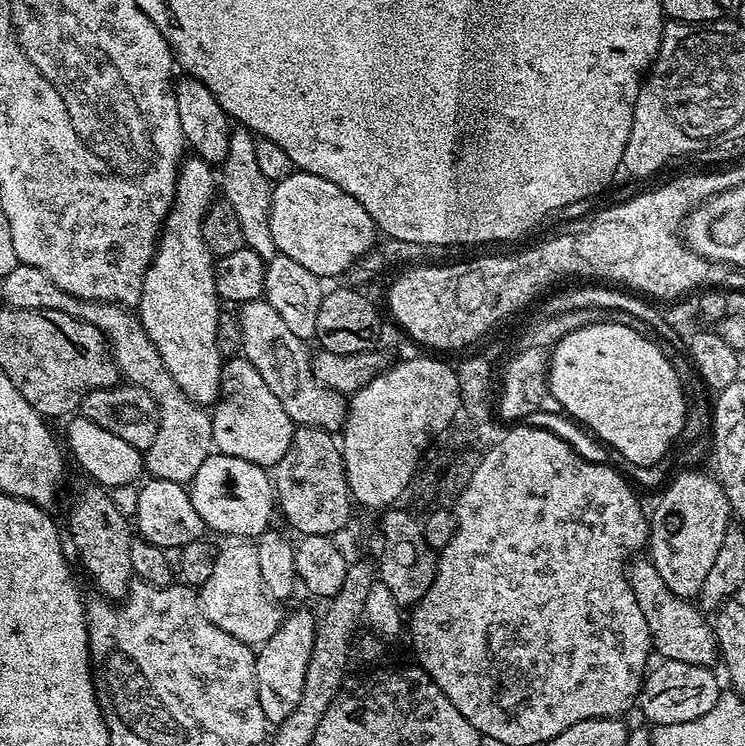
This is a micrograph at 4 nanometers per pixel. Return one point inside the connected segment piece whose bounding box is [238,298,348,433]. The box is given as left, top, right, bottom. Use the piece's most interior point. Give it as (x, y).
(282, 358)

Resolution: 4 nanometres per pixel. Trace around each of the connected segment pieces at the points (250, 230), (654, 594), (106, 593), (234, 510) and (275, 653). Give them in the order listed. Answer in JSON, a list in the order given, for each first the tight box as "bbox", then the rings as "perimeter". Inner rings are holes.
[{"bbox":[218,127,277,261],"perimeter":[[[233,127],[229,134],[229,145],[226,146],[226,158],[218,165],[218,188],[222,198],[234,206],[234,214],[242,229],[244,247],[254,250],[264,261],[277,256],[274,246],[274,234],[270,234],[270,202],[272,201],[273,181],[262,174],[254,154],[257,137],[247,128]]]},{"bbox":[626,559,718,668],"perimeter":[[[633,559],[627,565],[626,575],[630,590],[638,602],[638,610],[642,610],[642,618],[646,618],[655,655],[660,655],[664,660],[690,662],[703,668],[715,665],[718,660],[718,649],[709,617],[701,612],[691,599],[674,594],[674,590],[670,590],[670,586],[662,582],[662,574],[654,570],[651,559],[643,559]]]},{"bbox":[68,486,134,602],"perimeter":[[[99,486],[84,488],[72,500],[72,509],[68,512],[68,532],[72,535],[72,544],[84,563],[90,579],[105,600],[119,602],[128,595],[133,583],[130,566],[130,542],[134,539],[130,520],[120,513],[120,508],[111,500],[109,493]]]},{"bbox":[189,452,276,540],"perimeter":[[[213,452],[202,462],[189,485],[189,496],[194,510],[205,527],[228,535],[228,538],[252,540],[269,529],[276,510],[275,485],[265,468],[246,459]]]},{"bbox":[256,608,317,725],"perimeter":[[[304,608],[290,613],[289,616],[287,613],[272,637],[265,644],[259,645],[256,652],[258,702],[262,702],[262,714],[267,718],[269,725],[280,725],[284,719],[288,719],[301,701],[306,666],[314,647],[317,621],[317,613],[307,612]]]}]

